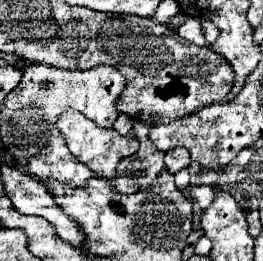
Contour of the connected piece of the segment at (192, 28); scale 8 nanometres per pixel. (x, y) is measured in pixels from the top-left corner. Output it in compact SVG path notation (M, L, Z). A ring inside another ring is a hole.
M187 18L187 22L183 26L179 26L177 34L197 46L203 46L203 48L209 48L209 42L205 40L205 34L201 30L201 22L197 18Z

